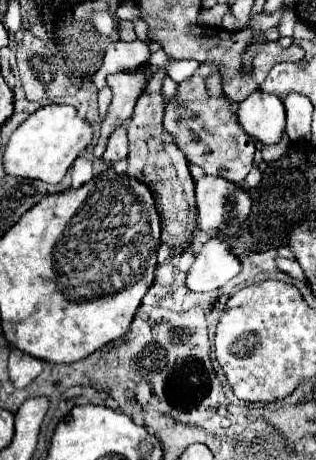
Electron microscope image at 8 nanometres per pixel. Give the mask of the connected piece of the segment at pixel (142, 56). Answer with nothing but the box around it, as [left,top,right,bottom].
[93,42,149,90]

